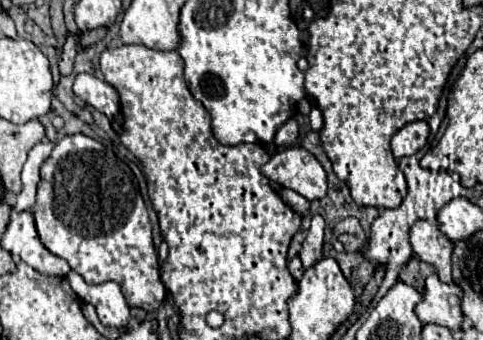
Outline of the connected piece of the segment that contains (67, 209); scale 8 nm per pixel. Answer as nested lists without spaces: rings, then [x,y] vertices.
[[[73,134],[63,136],[41,166],[37,202],[33,206],[41,244],[65,258],[87,284],[115,280],[129,306],[153,312],[165,300],[159,264],[151,240],[151,224],[139,184],[125,162],[119,162],[101,142]]]

